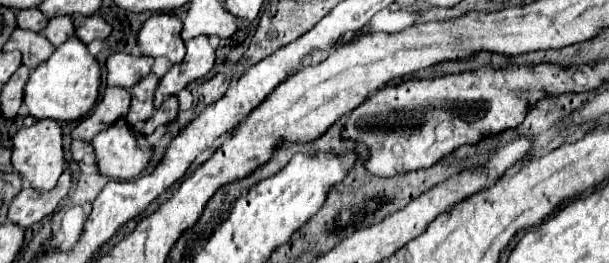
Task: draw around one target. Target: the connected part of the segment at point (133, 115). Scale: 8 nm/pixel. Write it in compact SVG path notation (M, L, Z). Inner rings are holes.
M149 74L145 80L135 84L131 92L131 106L125 116L125 122L129 126L137 126L139 122L145 122L153 114L153 92L157 88L159 78L155 74Z

